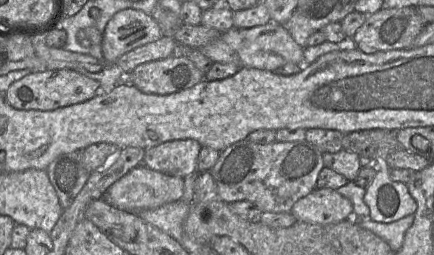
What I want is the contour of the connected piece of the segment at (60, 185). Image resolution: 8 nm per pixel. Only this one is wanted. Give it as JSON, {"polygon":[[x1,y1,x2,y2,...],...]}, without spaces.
{"polygon":[[83,151,57,157,45,170,63,211,69,208,90,177,83,163]]}

